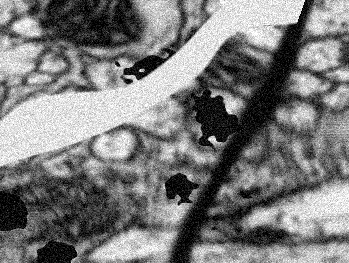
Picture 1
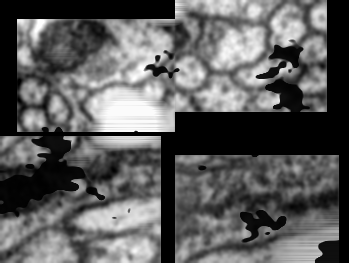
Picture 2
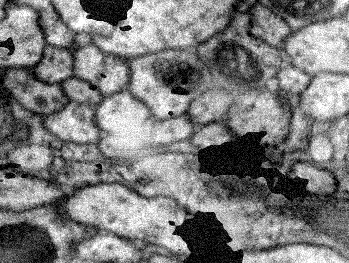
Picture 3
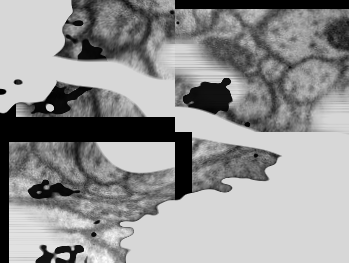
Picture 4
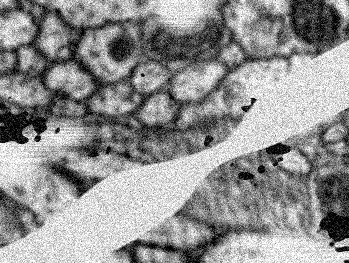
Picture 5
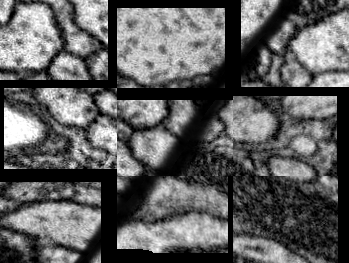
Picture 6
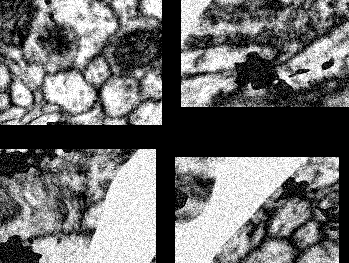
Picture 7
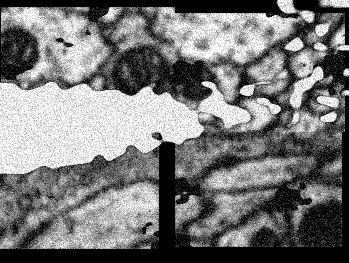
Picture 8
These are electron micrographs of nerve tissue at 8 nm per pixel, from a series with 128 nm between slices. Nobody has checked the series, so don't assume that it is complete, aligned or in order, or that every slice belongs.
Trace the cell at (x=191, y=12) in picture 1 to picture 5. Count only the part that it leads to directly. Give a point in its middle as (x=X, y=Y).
(x=192, y=38)

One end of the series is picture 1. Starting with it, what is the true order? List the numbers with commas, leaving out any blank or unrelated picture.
1, 2, 7, 5, 8, 4, 3, 6

